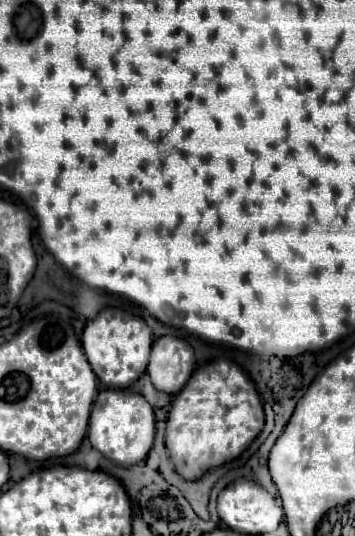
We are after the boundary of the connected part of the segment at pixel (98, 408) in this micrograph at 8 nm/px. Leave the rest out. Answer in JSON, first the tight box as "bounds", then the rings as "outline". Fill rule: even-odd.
{"bounds":[88,390,156,468],"outline":[[[100,390],[92,404],[90,424],[88,424],[88,440],[90,444],[102,452],[108,460],[128,468],[142,460],[146,460],[156,434],[156,418],[152,406],[138,392],[128,390]]]}

